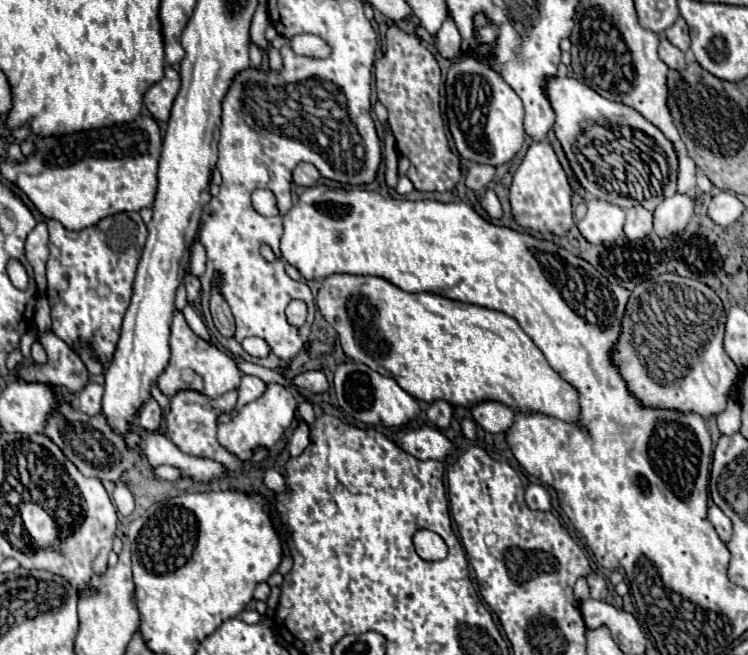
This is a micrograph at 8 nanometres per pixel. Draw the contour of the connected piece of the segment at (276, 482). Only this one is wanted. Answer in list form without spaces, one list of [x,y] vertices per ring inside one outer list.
[[[266,470],[264,472],[264,486],[274,490],[274,492],[284,492],[286,486],[284,486],[284,476],[280,476],[276,470]]]

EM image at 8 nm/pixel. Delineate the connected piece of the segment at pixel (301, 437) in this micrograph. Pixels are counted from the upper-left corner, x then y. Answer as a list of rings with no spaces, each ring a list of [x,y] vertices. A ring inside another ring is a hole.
[[[300,422],[298,428],[296,428],[296,432],[294,432],[294,436],[292,436],[292,440],[290,440],[290,446],[288,446],[290,456],[294,456],[294,458],[300,456],[308,448],[308,444],[310,444],[308,426],[306,426],[306,422]]]

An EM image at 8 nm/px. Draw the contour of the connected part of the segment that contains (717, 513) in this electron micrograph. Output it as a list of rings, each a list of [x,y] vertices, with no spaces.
[[[710,504],[710,508],[708,508],[708,520],[716,528],[720,540],[728,542],[730,536],[732,536],[732,522],[730,522],[730,518],[716,504]]]

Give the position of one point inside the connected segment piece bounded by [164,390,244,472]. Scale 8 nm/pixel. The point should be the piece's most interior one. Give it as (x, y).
(191, 422)

